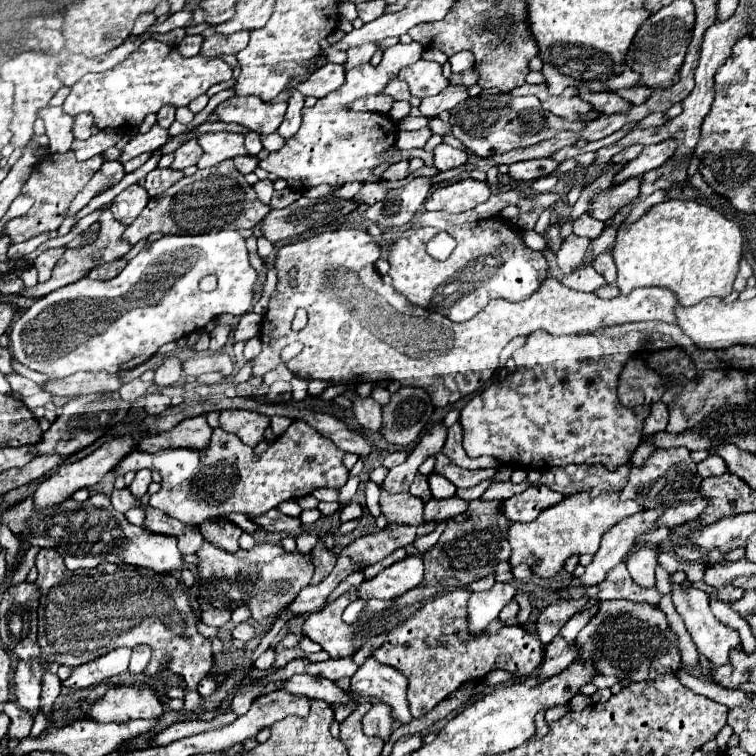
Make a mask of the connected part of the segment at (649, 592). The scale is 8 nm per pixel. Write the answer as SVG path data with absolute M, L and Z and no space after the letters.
M625 563L613 567L609 571L609 575L605 577L605 581L601 581L599 585L591 587L591 589L571 589L565 591L561 589L561 599L579 599L583 595L587 597L597 597L601 601L605 599L631 599L631 601L647 601L651 605L659 605L663 595L657 589L641 589L631 577L629 571L625 569Z

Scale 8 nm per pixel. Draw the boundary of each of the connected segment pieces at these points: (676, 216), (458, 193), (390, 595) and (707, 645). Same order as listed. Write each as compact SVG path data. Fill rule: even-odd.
M667 199L663 203L653 205L643 217L633 221L629 227L621 227L617 231L613 257L617 265L617 285L621 293L631 293L637 287L667 287L677 293L681 305L695 305L707 297L727 297L733 291L733 281L737 277L739 261L743 251L743 235L737 223L723 217L721 211L703 205L699 201L681 201Z
M463 179L453 185L437 187L424 203L425 209L439 209L447 213L463 213L475 209L491 197L487 181Z
M419 555L405 557L403 561L383 569L375 579L359 585L361 599L397 599L405 591L423 581L423 559Z
M673 585L671 595L673 595L673 603L675 603L677 613L683 617L685 627L687 627L689 635L693 637L693 643L697 645L699 655L703 655L703 657L709 661L711 667L727 665L727 663L729 663L729 653L731 653L733 649L739 649L739 647L741 647L741 637L739 637L739 633L737 633L733 627L721 623L721 621L711 613L709 597L707 597L703 591L695 589L695 587L693 587L693 589L681 589L681 587Z

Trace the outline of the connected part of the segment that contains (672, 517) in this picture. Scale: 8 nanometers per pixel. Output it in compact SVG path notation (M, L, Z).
M697 495L697 499L693 499L693 501L685 503L685 505L681 503L681 505L677 505L677 507L669 507L669 509L665 509L663 515L655 521L655 529L659 529L659 527L675 529L675 527L679 527L679 525L683 525L683 523L699 517L699 515L703 513L705 505L707 505L705 499L703 499L701 495Z

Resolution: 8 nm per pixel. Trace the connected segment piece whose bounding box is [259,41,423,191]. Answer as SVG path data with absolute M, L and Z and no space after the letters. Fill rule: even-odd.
M415 41L411 45L399 43L399 47L391 47L383 53L383 61L379 67L363 63L359 67L349 69L343 87L319 99L315 107L303 107L303 123L297 135L291 137L283 149L273 151L265 161L261 161L259 167L285 179L287 185L295 191L305 191L321 183L335 185L355 179L371 181L373 169L385 161L381 155L395 145L397 127L387 115L371 111L351 111L347 109L347 105L355 99L381 93L391 81L391 75L397 75L401 67L409 65L409 61L421 59L421 53L423 47Z

